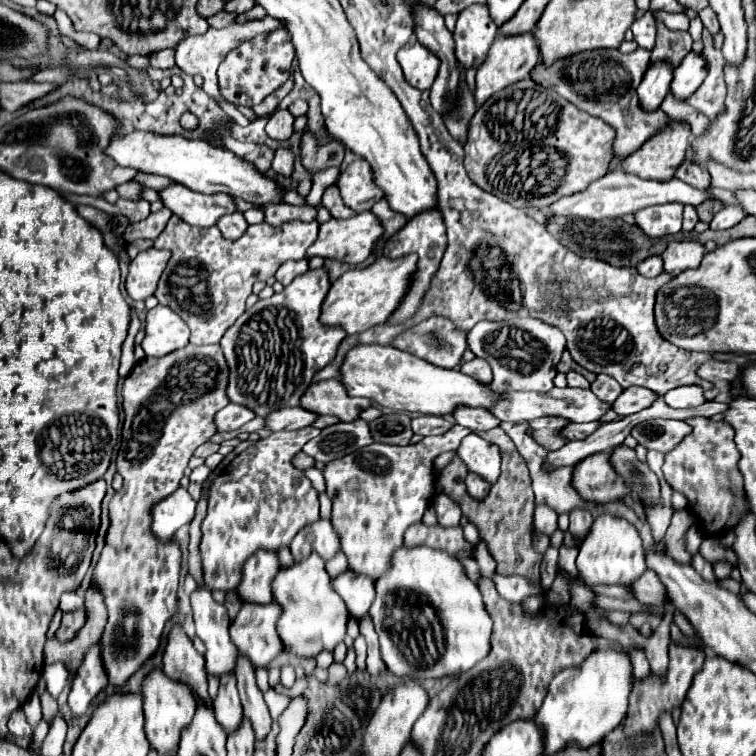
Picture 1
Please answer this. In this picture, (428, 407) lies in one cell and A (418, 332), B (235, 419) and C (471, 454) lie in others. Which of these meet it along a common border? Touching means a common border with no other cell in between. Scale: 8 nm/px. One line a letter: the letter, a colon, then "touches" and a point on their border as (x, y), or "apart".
A: touches (421, 358)
B: apart
C: apart

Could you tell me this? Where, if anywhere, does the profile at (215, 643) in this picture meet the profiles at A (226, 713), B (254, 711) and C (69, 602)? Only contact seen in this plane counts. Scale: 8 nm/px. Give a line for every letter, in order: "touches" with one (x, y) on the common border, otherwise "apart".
A: touches (227, 673)
B: touches (235, 664)
C: apart

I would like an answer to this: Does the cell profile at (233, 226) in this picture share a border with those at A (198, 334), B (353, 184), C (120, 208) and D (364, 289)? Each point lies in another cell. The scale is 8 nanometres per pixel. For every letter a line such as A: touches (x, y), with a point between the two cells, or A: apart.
A: touches (229, 238)
B: apart
C: apart
D: apart

